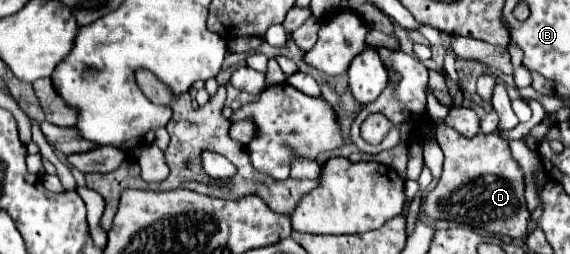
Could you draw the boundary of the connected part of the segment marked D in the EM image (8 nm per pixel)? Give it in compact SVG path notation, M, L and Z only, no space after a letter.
M439 124L437 126L437 142L445 154L445 166L441 180L433 192L427 196L427 210L431 210L433 218L453 220L491 232L513 238L523 238L527 234L529 210L525 206L525 184L523 172L511 156L509 144L501 138L499 132L483 134L479 132L473 138L465 138L457 134L453 128Z

